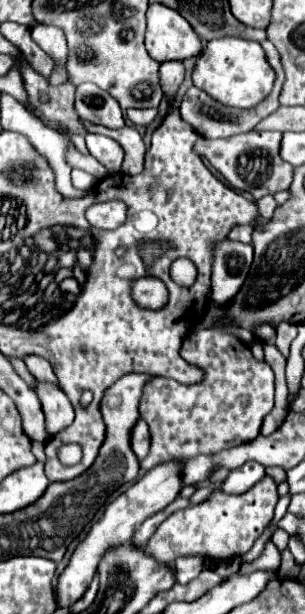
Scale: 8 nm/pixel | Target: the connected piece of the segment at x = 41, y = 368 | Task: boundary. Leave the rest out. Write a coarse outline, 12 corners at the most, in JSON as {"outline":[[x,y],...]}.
{"outline":[[38,356],[24,358],[30,374],[60,388],[52,366]]}

